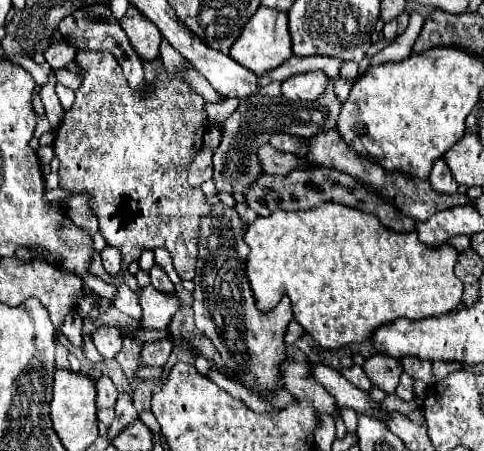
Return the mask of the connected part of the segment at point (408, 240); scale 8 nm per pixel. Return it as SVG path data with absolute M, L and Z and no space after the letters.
M324 203L300 213L276 211L268 217L258 217L250 223L244 239L250 245L246 273L260 309L274 309L280 297L288 293L294 319L322 349L338 349L370 339L376 327L386 325L396 317L424 319L450 313L462 301L462 283L454 275L454 265L458 261L456 247L450 247L448 243L428 247L418 241L416 231L396 233L384 227L378 217L340 203Z

